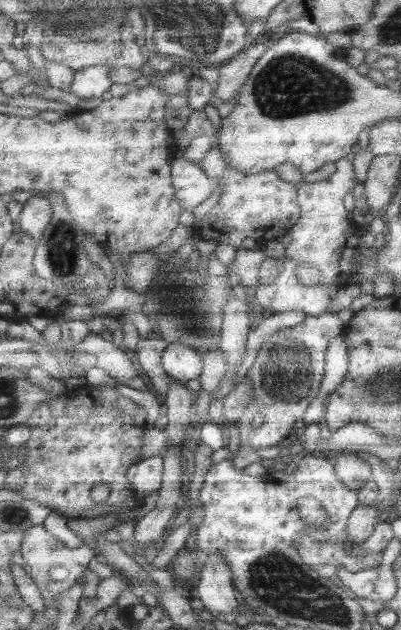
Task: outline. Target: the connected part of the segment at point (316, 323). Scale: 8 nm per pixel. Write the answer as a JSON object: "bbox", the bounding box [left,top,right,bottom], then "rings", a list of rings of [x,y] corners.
{"bbox":[235,313,343,473],"rings":[[[323,313],[317,317],[305,317],[299,325],[287,327],[285,331],[277,331],[265,341],[255,367],[249,371],[249,379],[255,387],[255,401],[245,413],[245,425],[253,431],[249,435],[241,435],[243,443],[235,459],[237,471],[243,473],[247,465],[263,463],[255,449],[279,445],[289,433],[293,433],[293,423],[303,419],[303,413],[319,393],[327,345],[333,337],[339,337],[341,331],[343,329],[337,315]]]}

